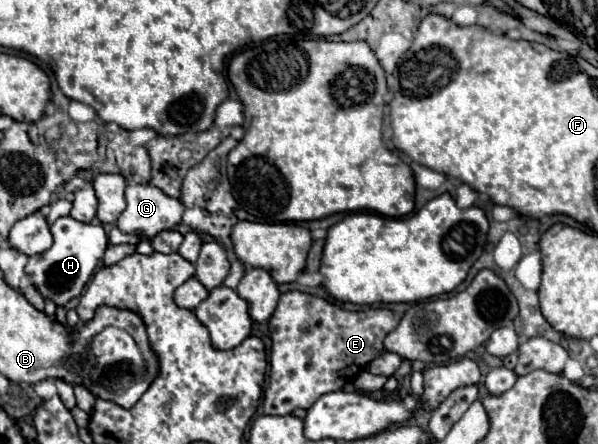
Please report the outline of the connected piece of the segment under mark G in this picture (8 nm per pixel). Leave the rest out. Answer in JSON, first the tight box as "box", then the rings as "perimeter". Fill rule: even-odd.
{"box":[116,183,184,239],"perimeter":[[[132,183],[126,187],[126,209],[116,221],[116,227],[124,233],[142,233],[144,239],[152,239],[164,229],[172,229],[180,223],[184,205],[164,195],[154,185]]]}

